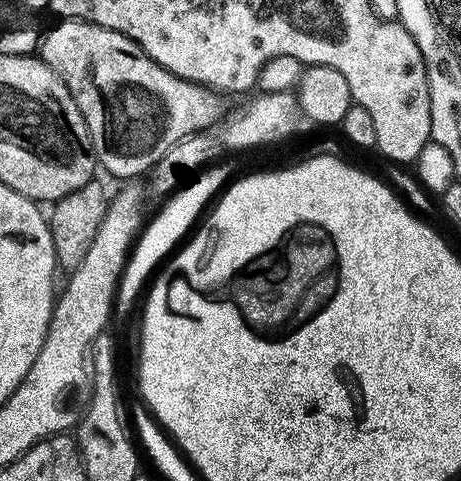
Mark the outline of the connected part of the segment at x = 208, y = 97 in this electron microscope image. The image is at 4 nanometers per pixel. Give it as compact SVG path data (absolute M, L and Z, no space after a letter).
M61 18L56 22L58 24L46 36L44 33L40 37L39 59L48 68L54 68L67 90L71 90L71 98L75 98L75 106L79 106L83 122L87 122L97 163L111 175L141 176L144 172L146 175L177 143L208 130L226 118L226 97L222 93L171 74L122 32L90 24L87 20Z

